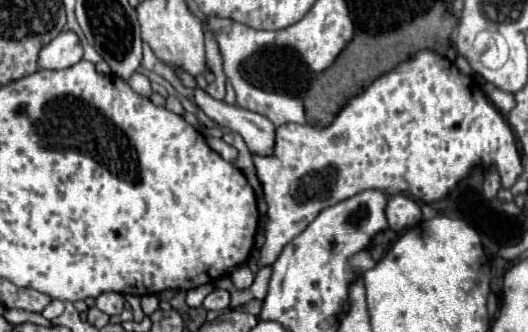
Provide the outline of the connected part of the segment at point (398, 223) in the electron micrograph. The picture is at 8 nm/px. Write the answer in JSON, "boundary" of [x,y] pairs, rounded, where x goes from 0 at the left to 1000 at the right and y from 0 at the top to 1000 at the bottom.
{"boundary":[[[742,587],[731,623],[731,654],[742,696],[761,696],[765,684],[780,684],[795,672],[799,630],[784,599],[769,587]]]}

